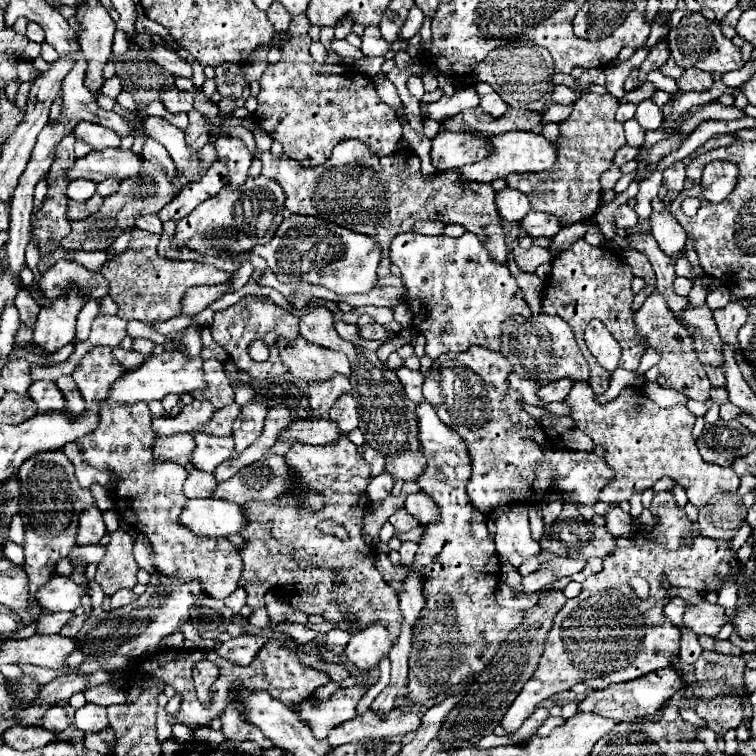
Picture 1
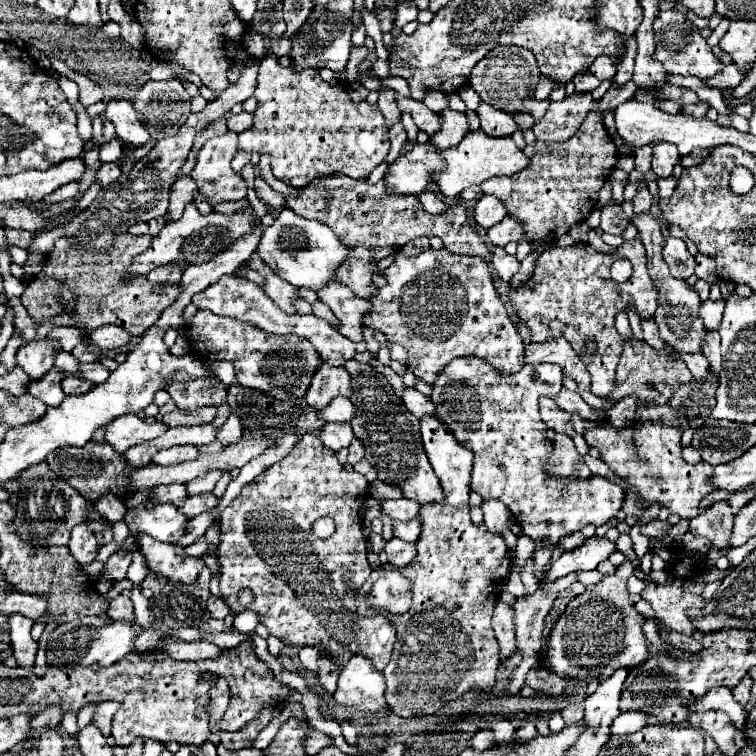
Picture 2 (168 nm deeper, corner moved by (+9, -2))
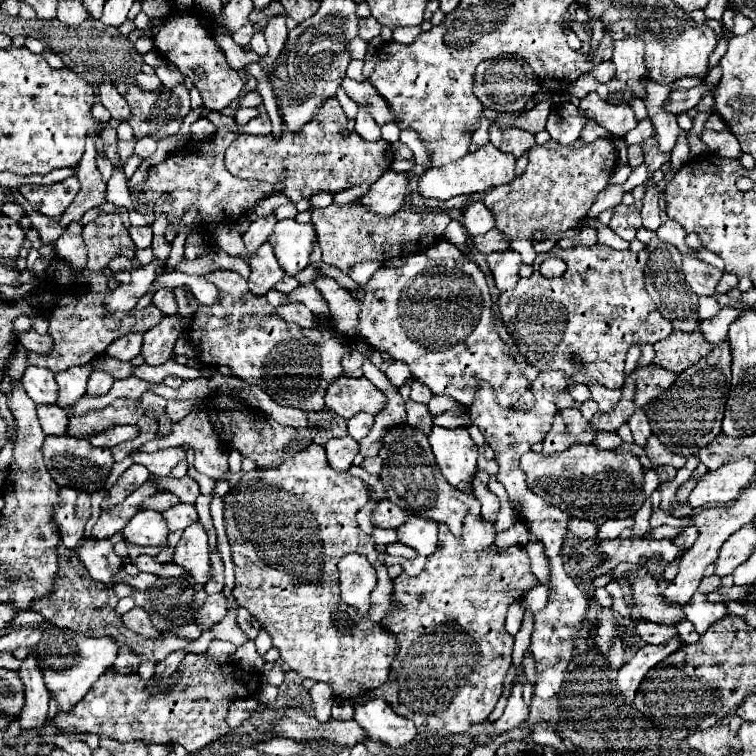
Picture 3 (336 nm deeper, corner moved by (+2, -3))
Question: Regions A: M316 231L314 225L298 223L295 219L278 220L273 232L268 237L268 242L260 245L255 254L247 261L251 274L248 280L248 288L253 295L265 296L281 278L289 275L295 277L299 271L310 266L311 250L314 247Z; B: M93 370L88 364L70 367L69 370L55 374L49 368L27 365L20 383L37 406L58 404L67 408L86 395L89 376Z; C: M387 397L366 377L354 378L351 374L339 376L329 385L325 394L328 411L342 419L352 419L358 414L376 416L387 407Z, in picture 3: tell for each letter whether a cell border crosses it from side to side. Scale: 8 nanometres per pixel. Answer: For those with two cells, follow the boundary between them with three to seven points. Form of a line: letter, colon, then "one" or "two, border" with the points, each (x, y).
A: two, border (267, 243), (270, 245), (278, 265), (285, 273)
B: two, border (55, 374), (54, 379), (57, 385), (56, 403)
C: one

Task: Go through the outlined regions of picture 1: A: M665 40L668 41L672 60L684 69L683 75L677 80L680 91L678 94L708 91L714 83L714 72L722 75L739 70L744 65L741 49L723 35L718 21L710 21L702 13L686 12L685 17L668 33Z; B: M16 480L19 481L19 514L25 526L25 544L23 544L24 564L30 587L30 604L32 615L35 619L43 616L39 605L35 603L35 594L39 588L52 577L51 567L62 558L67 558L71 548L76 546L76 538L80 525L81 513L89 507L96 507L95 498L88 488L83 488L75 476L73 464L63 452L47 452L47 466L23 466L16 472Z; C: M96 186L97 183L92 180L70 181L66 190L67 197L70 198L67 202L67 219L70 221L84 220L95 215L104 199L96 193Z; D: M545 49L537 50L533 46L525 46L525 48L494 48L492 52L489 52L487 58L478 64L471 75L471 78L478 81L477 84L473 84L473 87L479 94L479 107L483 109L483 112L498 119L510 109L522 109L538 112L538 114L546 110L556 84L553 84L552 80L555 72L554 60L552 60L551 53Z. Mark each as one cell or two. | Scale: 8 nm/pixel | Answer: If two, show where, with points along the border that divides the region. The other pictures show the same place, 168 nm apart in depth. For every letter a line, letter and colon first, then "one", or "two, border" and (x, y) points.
A: two, border (684, 69), (696, 67), (708, 71), (711, 75)
B: one
C: two, border (95, 192), (88, 199), (82, 201), (70, 199)
D: two, border (478, 83), (480, 81), (485, 82), (510, 108)

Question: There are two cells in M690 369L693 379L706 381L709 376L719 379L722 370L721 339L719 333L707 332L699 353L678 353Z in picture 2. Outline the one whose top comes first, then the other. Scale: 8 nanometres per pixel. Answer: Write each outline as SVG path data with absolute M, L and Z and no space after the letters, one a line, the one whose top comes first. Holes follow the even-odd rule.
M707 332L702 342L701 351L709 363L710 376L718 380L722 370L721 339L719 338L719 333Z
M702 351L696 354L678 353L678 355L682 358L686 367L690 369L693 379L697 379L697 381L707 380L710 376L709 363L704 354L702 354Z

